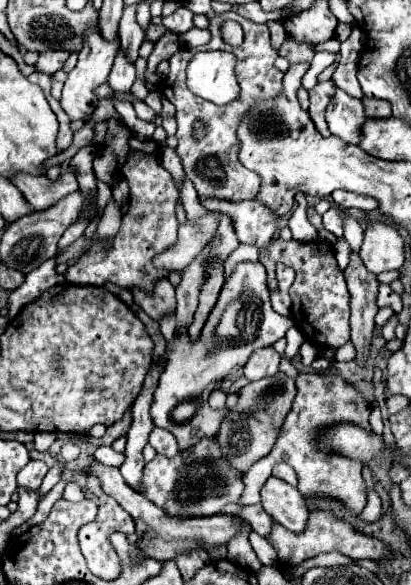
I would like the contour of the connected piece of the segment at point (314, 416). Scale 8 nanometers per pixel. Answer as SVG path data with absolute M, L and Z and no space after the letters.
M301 373L295 383L297 383L297 397L293 401L293 409L289 411L289 415L283 423L281 435L279 435L273 451L265 459L257 461L245 473L245 477L243 477L245 489L243 489L243 495L237 505L245 507L245 505L259 503L261 487L271 477L271 469L277 463L289 463L297 473L297 479L299 479L297 489L303 497L333 499L333 501L339 501L343 507L347 507L353 515L359 515L367 505L367 485L361 477L361 463L321 449L317 445L317 435L337 423L353 423L357 427L363 427L365 431L371 431L371 425L369 425L371 409L365 403L365 399L361 397L361 393L337 375Z

